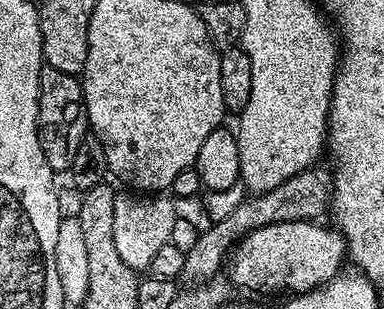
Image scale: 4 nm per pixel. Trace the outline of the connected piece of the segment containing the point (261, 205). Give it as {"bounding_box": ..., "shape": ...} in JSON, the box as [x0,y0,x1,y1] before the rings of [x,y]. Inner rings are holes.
{"bounding_box":[180,167,332,287],"shape":[[[313,167],[304,172],[300,172],[298,175],[284,180],[278,187],[274,187],[268,192],[247,196],[229,216],[222,220],[211,222],[206,226],[208,228],[204,227],[198,239],[195,240],[194,246],[190,247],[190,251],[184,254],[183,271],[180,276],[181,280],[185,280],[187,282],[186,285],[190,287],[198,287],[213,280],[219,274],[217,271],[219,267],[221,270],[229,250],[231,250],[244,235],[252,230],[256,230],[258,227],[280,222],[313,221],[321,218],[319,216],[323,212],[324,214],[327,212],[331,202],[332,176],[327,168],[320,168],[321,167]]]}

